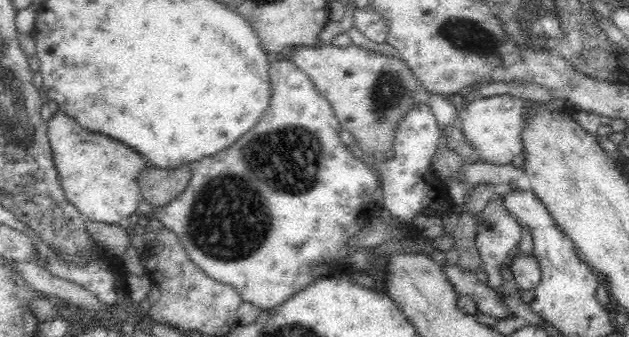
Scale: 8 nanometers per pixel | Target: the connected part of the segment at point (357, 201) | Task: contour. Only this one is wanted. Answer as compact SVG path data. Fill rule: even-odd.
M284 58L281 61L270 63L269 76L272 95L269 106L260 118L260 123L253 127L250 133L245 133L240 137L234 145L231 145L231 148L219 151L212 157L203 157L189 164L191 180L188 187L165 206L153 207L149 216L151 219L162 222L164 228L177 236L190 260L200 269L203 269L208 277L219 283L234 287L244 302L253 303L262 311L270 314L283 301L286 301L292 295L296 295L298 291L306 289L314 279L320 279L322 275L334 277L336 275L334 271L346 271L346 267L350 267L349 262L346 261L350 256L349 240L356 237L364 225L368 225L368 219L372 217L372 211L374 211L372 194L380 185L376 176L374 176L371 165L355 157L342 143L338 136L338 130L342 127L340 127L340 122L334 116L334 110L332 110L330 102L324 96L318 94L312 80L300 68L296 67L292 60Z

